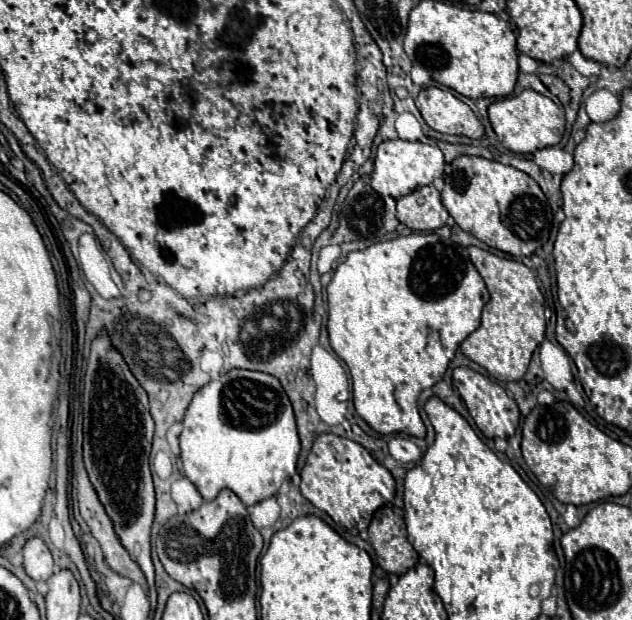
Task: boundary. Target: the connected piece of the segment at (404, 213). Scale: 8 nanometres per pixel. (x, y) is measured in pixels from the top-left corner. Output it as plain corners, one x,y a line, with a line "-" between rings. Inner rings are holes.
434,185
420,187
396,201
396,219
414,231
436,231
446,225
448,211

